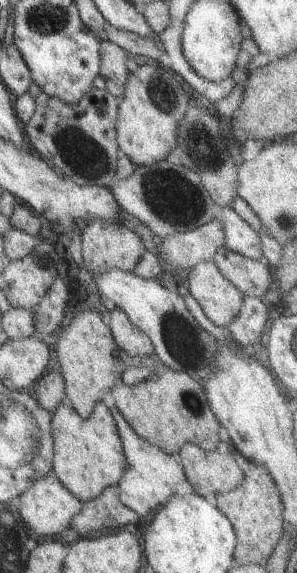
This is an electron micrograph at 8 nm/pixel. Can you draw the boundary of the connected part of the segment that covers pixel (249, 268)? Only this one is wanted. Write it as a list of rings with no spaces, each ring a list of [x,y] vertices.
[[[226,247],[217,248],[211,260],[221,275],[245,296],[260,299],[273,285],[271,267],[264,260],[246,258],[229,251]]]

